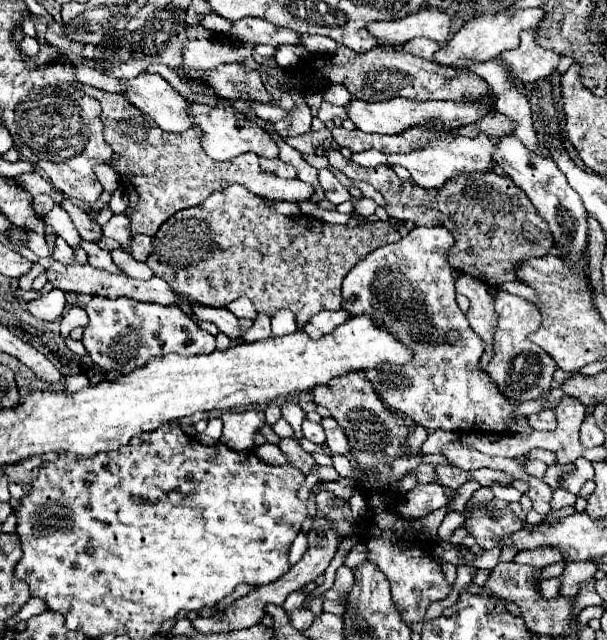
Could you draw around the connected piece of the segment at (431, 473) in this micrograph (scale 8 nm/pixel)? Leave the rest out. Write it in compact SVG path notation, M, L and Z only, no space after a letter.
M423 464L423 466L419 466L415 472L411 472L411 474L415 474L417 478L419 478L419 484L429 484L429 482L437 482L437 478L435 478L435 466L431 466L431 464Z

